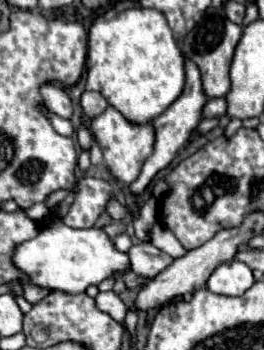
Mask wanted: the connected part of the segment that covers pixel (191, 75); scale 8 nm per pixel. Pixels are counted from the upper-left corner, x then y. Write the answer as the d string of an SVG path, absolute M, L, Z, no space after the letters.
M186 60L186 86L184 86L184 92L180 94L180 98L178 98L164 114L160 114L158 118L152 120L152 126L154 126L154 132L156 132L154 152L152 152L152 156L144 162L140 176L128 186L128 190L130 190L132 196L140 196L140 194L148 188L148 184L152 182L152 178L154 178L160 170L164 170L164 168L174 160L176 152L184 146L184 142L188 142L192 130L194 130L194 128L198 126L198 122L202 120L202 106L204 106L206 100L208 100L208 98L206 98L204 92L202 92L202 82L200 82L200 72L198 72L198 68L194 66L194 62Z

